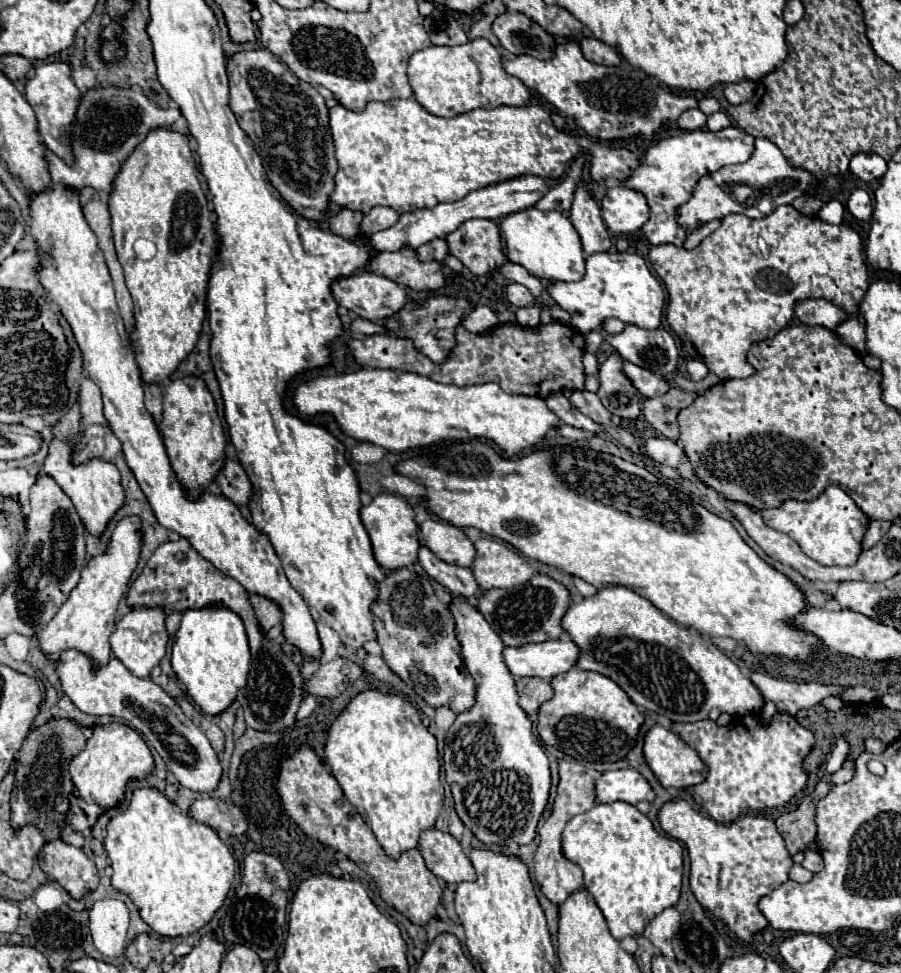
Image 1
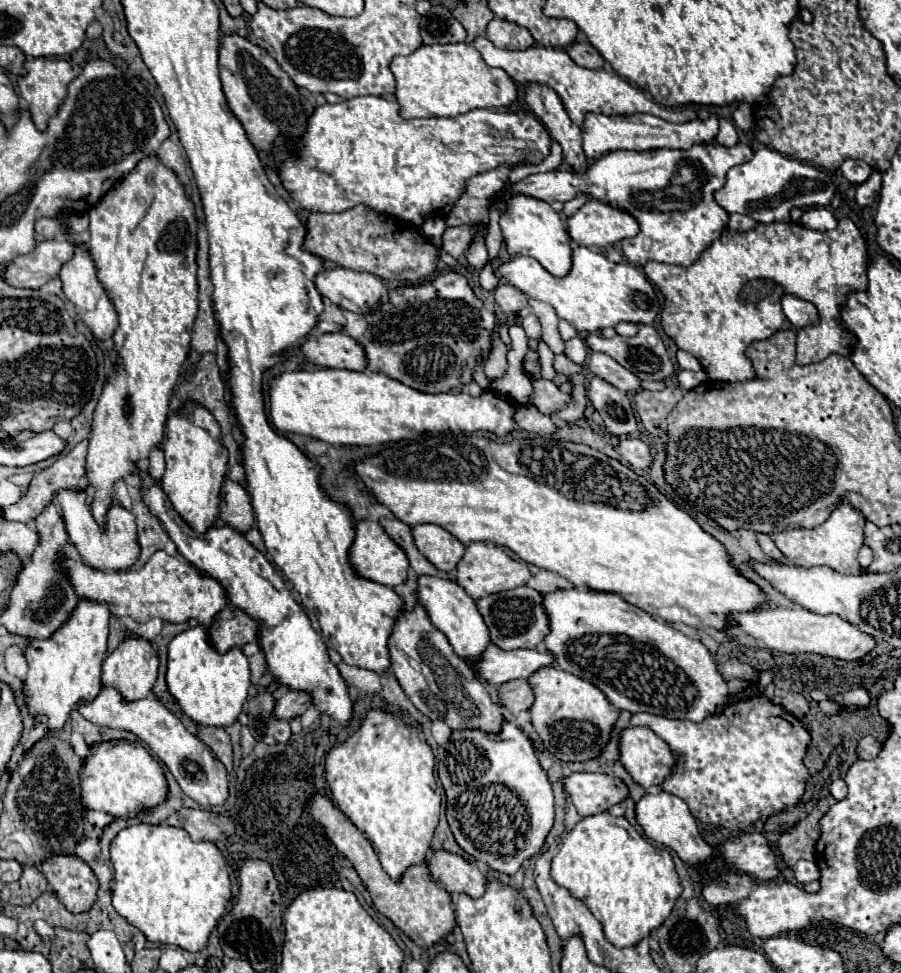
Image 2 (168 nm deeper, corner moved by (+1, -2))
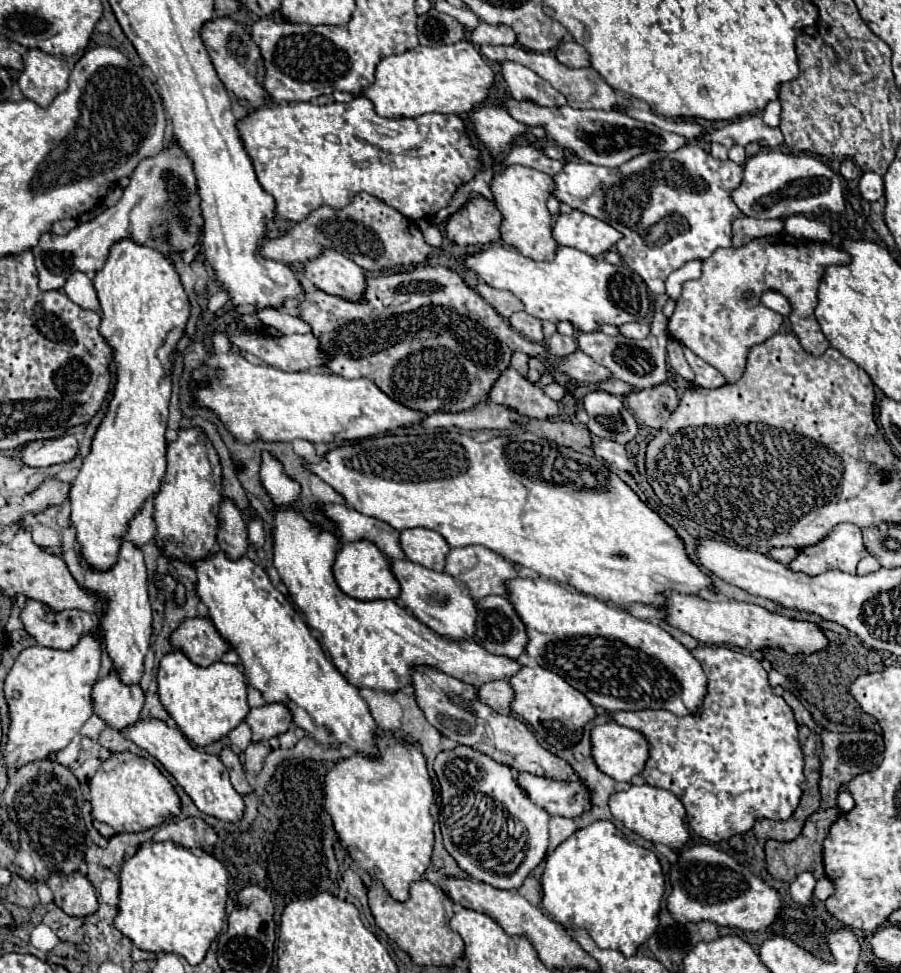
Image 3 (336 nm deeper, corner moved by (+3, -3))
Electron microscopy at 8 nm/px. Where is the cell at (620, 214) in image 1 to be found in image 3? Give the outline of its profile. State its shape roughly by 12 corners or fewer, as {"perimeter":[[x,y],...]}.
{"perimeter":[[580,210],[560,214],[558,246],[590,256],[610,250],[618,230]]}

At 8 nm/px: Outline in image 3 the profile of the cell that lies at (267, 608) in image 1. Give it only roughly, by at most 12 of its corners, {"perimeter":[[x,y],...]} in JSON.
{"perimeter":[[208,618],[184,620],[170,636],[196,666],[230,650]]}

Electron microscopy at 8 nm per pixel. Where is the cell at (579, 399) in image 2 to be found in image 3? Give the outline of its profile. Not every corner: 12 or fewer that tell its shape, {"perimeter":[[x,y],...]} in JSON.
{"perimeter":[[554,332],[548,348],[556,356],[568,356],[578,348],[574,336]]}

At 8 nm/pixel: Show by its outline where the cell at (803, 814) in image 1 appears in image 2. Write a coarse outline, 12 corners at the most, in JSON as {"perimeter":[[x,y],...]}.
{"perimeter":[[834,797],[818,799],[810,815],[778,839],[788,867],[814,859],[818,819]]}

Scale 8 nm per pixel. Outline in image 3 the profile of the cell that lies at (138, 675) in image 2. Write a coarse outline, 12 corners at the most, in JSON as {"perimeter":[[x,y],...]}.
{"perimeter":[[116,672],[92,688],[94,714],[112,730],[140,718],[144,694]]}

